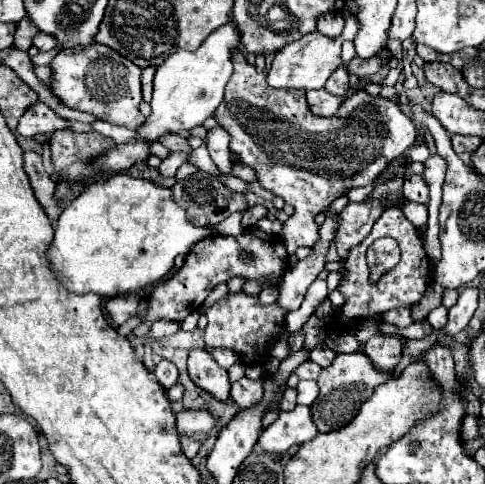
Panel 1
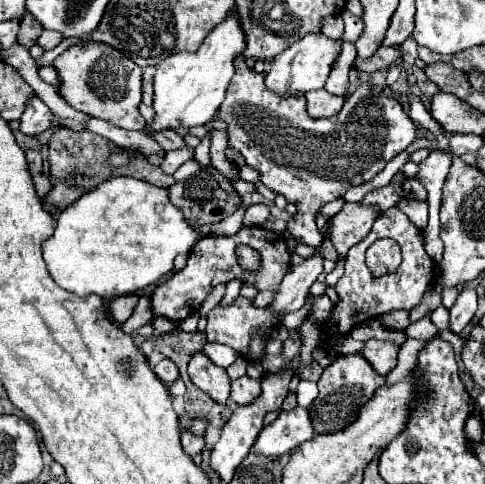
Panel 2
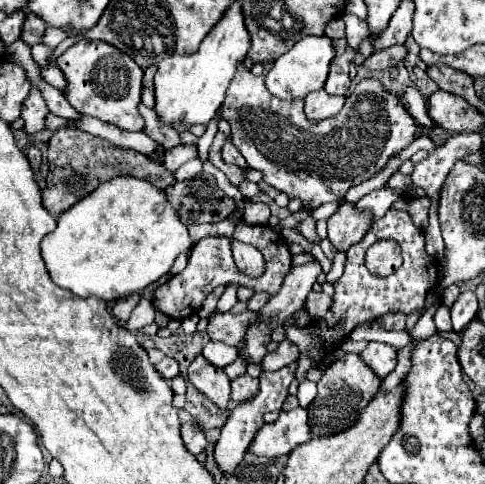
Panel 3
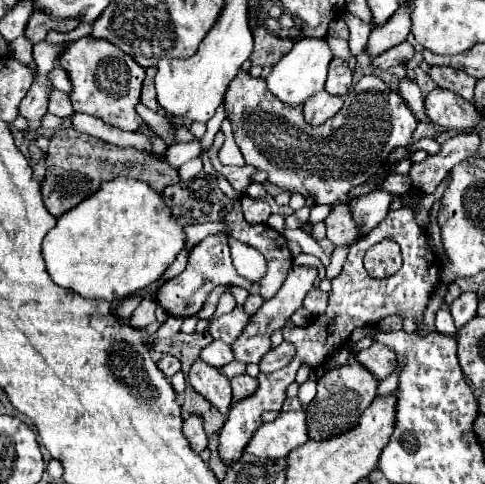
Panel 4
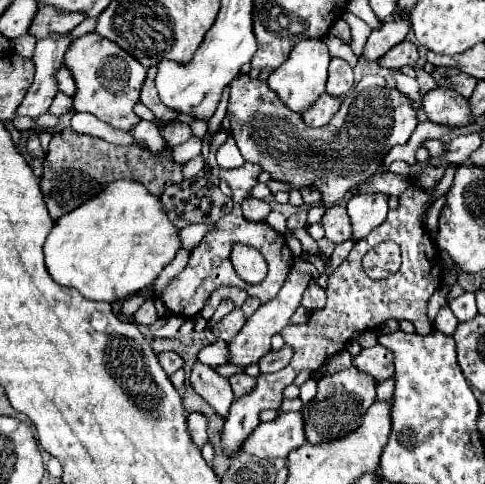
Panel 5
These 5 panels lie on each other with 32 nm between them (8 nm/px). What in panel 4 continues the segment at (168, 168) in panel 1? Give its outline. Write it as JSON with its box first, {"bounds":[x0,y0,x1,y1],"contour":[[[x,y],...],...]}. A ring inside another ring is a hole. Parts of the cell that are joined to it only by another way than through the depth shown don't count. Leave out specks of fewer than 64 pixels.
{"bounds":[166,140,200,168],"contour":[[[198,140],[188,142],[188,144],[174,144],[166,150],[166,156],[168,156],[166,160],[172,168],[180,168],[184,162],[200,156],[200,144],[198,144]]]}

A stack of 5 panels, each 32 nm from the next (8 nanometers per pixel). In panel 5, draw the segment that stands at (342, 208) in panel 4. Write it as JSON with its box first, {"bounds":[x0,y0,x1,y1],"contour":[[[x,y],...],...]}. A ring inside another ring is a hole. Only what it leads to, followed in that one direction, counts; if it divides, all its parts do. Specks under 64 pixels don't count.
{"bounds":[322,206,352,244],"contour":[[[332,206],[322,218],[322,226],[326,230],[326,238],[334,244],[342,244],[352,240],[352,222],[346,212],[346,206]]]}

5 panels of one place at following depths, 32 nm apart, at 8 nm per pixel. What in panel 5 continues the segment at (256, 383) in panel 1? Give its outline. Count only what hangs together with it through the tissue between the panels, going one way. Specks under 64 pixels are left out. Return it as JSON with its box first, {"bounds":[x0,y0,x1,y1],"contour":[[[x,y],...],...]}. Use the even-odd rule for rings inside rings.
{"bounds":[228,374,256,398],"contour":[[[236,374],[228,380],[230,380],[230,386],[234,390],[234,398],[240,398],[240,396],[252,392],[252,388],[256,386],[256,378],[250,378],[248,374]]]}

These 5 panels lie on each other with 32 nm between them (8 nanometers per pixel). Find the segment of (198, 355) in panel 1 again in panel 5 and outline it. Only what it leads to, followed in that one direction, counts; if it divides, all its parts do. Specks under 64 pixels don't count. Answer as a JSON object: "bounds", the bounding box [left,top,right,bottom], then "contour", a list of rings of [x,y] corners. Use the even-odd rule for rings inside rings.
{"bounds":[190,362,234,418],"contour":[[[196,362],[190,374],[190,384],[222,418],[228,416],[230,404],[234,402],[228,378],[220,376],[212,366]]]}

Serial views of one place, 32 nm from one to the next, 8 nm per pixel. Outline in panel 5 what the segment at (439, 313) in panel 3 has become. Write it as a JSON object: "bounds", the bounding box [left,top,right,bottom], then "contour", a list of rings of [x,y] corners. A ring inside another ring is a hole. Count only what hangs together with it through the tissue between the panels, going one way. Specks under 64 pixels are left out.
{"bounds":[434,304,456,334],"contour":[[[444,304],[444,306],[440,308],[440,312],[436,314],[434,328],[436,328],[438,332],[442,332],[442,334],[452,334],[452,332],[456,330],[456,316],[452,314],[452,310],[450,310],[448,304]]]}

